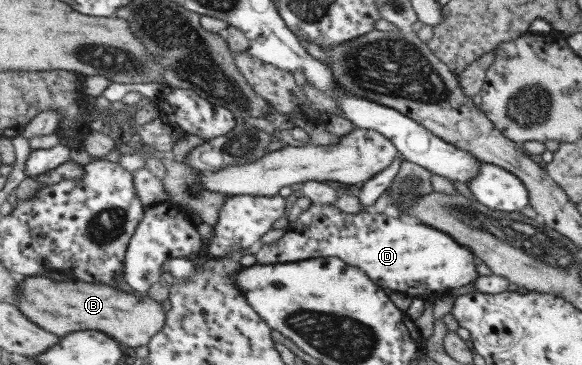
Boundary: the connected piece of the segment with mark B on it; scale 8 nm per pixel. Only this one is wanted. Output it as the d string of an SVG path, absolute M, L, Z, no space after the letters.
M40 275L21 277L18 300L20 304L17 307L23 312L23 315L27 316L27 319L60 338L74 331L95 330L110 335L125 347L136 348L141 345L149 345L152 337L163 329L166 322L166 312L163 310L161 302L149 297L141 298L137 294L125 292L121 288L107 284L84 282L77 279L75 281L57 281Z

